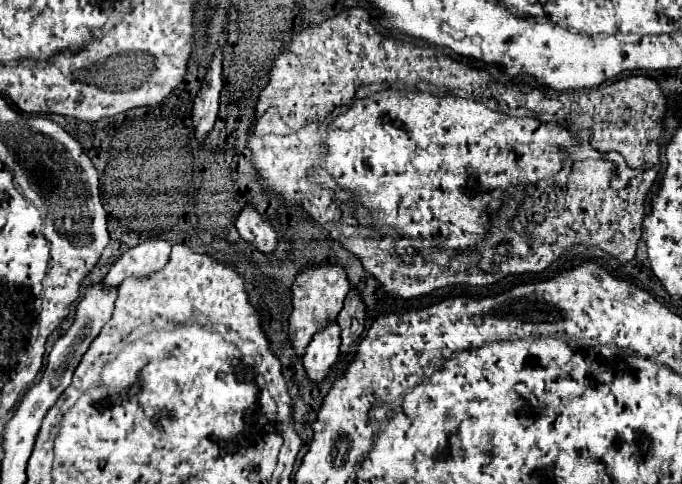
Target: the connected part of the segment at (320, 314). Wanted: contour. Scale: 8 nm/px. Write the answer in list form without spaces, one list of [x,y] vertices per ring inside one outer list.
[[[320,266],[320,268],[306,268],[292,286],[292,312],[288,316],[288,340],[294,346],[298,356],[304,356],[304,350],[312,336],[326,328],[330,322],[336,320],[346,294],[350,292],[348,278],[342,268],[338,266]]]

